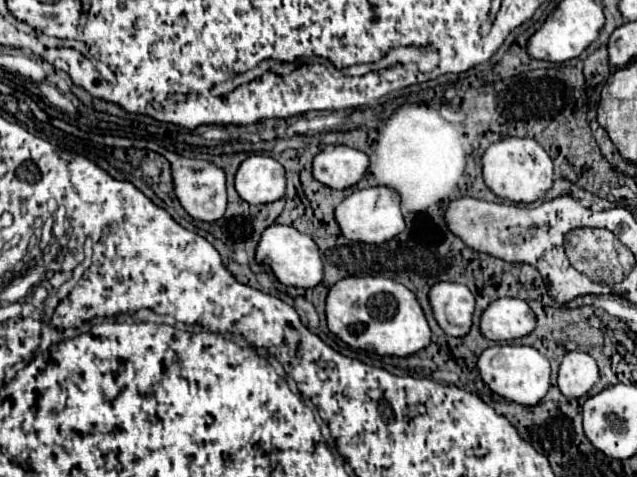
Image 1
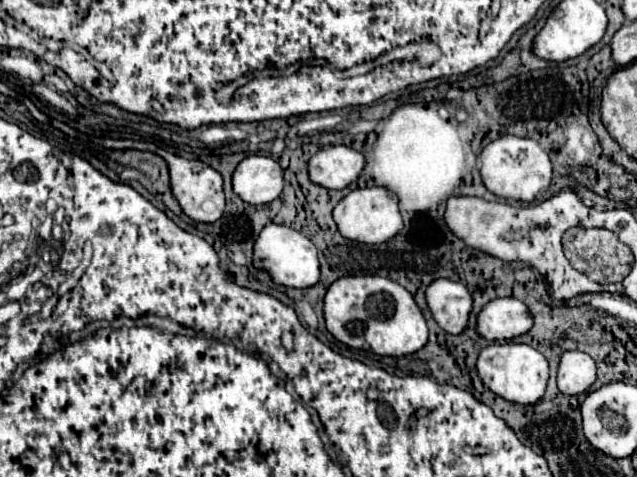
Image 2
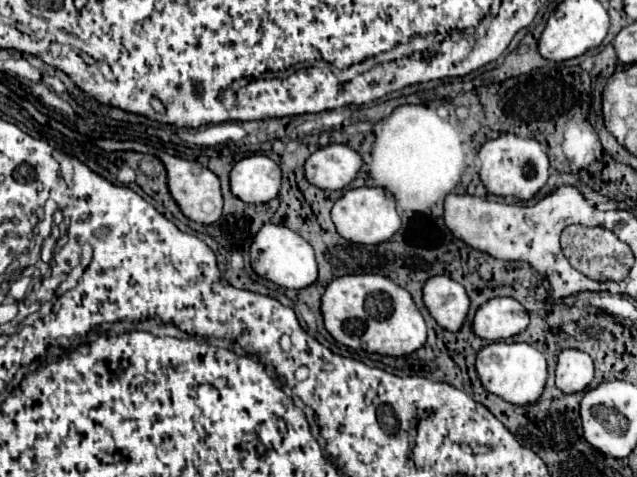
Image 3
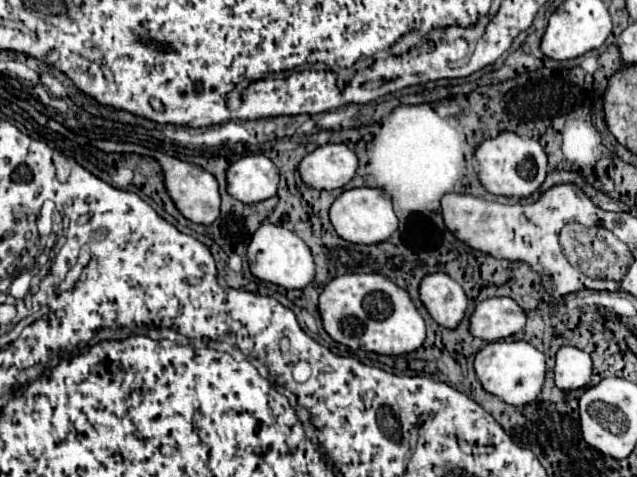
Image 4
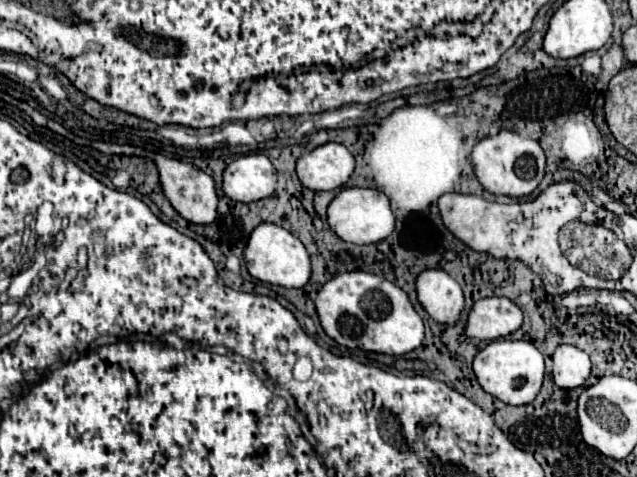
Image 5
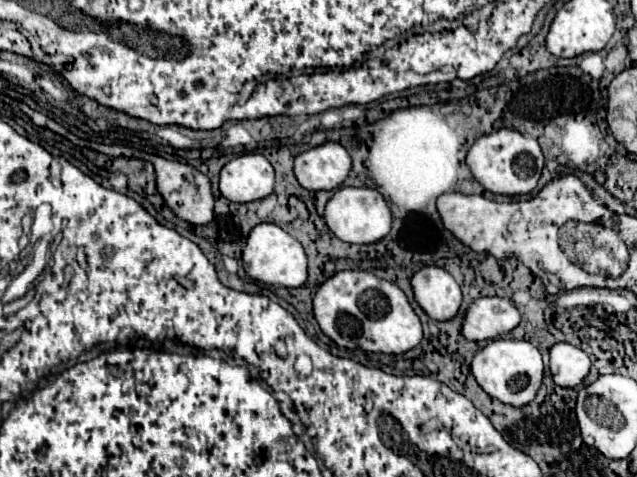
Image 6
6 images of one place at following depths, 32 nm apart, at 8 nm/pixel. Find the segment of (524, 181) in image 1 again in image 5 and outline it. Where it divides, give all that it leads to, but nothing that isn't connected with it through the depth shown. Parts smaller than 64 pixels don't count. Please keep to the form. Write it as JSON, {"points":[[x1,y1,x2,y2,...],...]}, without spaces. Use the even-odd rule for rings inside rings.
{"points":[[500,130,496,136,486,136,476,142,470,154,470,162,478,182,492,194,504,196,528,196,540,184,546,170,546,156,540,144,532,138,522,142,522,136,512,130]]}

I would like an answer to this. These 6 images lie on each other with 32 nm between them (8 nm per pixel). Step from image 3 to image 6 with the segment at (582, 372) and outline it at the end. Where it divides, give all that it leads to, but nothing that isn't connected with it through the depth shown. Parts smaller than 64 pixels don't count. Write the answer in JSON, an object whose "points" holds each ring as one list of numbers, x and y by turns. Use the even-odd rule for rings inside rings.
{"points":[[558,342,550,348,550,372,558,386,578,386,588,376,590,358,580,348]]}

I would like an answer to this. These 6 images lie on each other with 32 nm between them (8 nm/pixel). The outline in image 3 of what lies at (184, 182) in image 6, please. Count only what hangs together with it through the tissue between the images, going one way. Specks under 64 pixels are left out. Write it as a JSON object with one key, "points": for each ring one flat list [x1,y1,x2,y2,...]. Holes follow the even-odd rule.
{"points":[[156,150,154,155,164,164,166,172,168,172,168,190,172,194,172,198,176,200,178,208,182,210,182,214,194,222,200,224,212,224,220,218,222,214,222,194,220,194,220,180,216,178,214,172,210,172,208,168,200,166,198,162,188,162,176,156,170,156,166,152]]}

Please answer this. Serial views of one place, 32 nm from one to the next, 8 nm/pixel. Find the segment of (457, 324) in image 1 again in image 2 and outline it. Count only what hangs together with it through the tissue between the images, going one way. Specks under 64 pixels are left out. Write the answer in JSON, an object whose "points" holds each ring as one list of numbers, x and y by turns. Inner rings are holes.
{"points":[[438,278,426,288,428,308,444,332,460,334,472,310,472,296,464,284]]}

